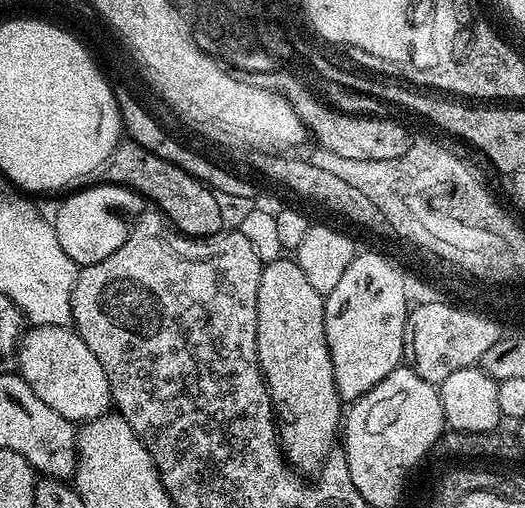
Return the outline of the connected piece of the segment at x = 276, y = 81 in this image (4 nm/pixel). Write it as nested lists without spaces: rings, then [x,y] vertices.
[[[289,71],[248,73],[246,80],[254,87],[284,96],[293,105],[307,132],[312,137],[316,136],[315,144],[326,151],[334,151],[334,155],[342,155],[346,159],[398,159],[398,155],[404,151],[407,131],[399,120],[386,122],[377,115],[355,117],[352,113],[339,113],[335,108],[320,109],[306,97],[304,101],[304,89],[300,86],[301,78],[297,74]]]

